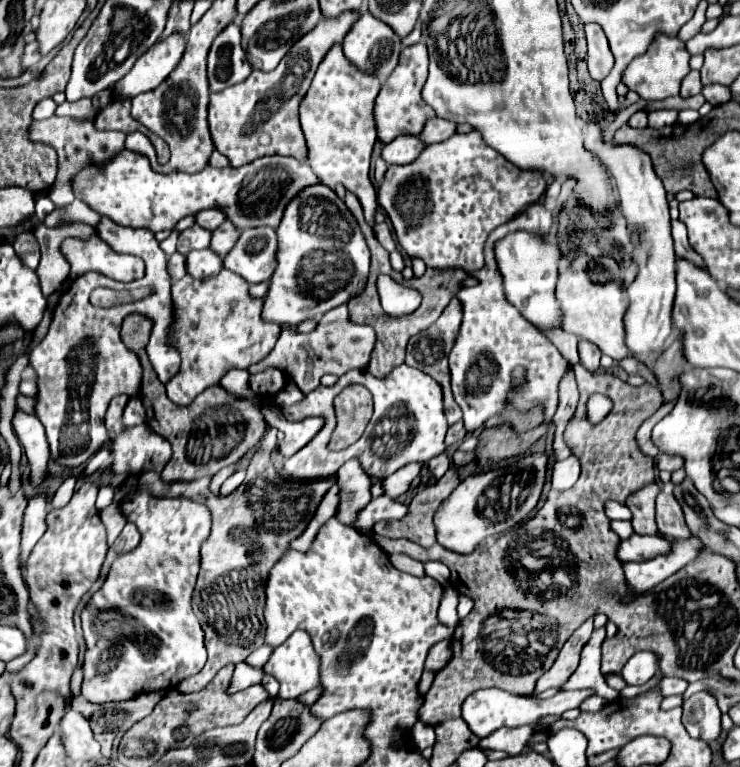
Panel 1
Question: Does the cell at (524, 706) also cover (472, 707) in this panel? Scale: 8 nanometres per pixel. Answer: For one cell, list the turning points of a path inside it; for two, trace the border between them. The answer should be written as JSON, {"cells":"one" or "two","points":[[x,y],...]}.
{"cells":"one","points":[[497,707]]}

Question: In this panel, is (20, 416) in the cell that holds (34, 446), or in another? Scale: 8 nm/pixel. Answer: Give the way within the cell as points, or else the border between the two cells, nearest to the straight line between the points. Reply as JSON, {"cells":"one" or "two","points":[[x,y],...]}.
{"cells":"one","points":[[24,433]]}

